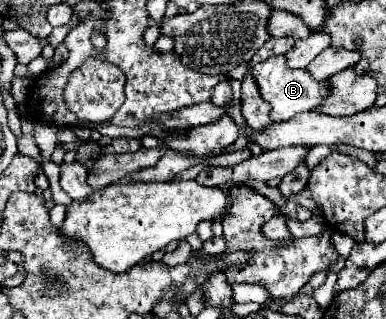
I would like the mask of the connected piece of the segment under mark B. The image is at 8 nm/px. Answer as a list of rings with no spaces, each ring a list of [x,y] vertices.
[[[271,56],[269,60],[257,64],[255,68],[251,68],[253,78],[261,90],[263,100],[267,100],[271,104],[271,120],[273,122],[281,122],[281,120],[289,120],[291,116],[299,114],[299,112],[311,112],[317,106],[321,106],[327,100],[329,94],[329,80],[315,80],[307,70],[293,70],[287,66],[287,58],[285,56]]]

